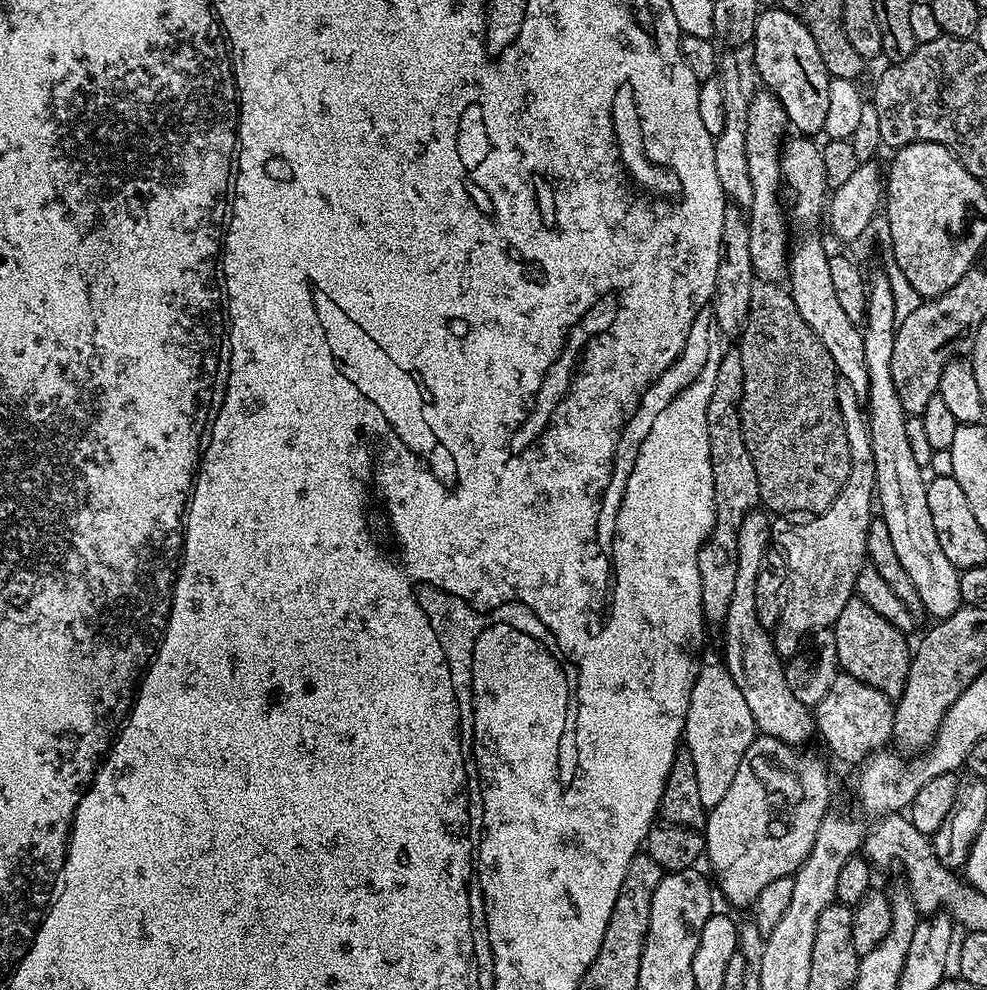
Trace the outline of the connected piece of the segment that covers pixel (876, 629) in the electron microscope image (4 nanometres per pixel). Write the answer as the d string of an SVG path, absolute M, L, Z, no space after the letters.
M859 598L846 602L832 633L836 639L839 667L847 675L858 678L858 682L866 682L866 686L874 686L874 690L882 690L882 694L889 698L899 698L904 693L913 653L910 644L908 648L909 637L886 622L886 618L882 618L874 606Z

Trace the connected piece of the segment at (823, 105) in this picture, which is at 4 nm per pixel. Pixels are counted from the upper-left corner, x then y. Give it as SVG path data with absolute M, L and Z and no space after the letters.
M779 6L765 7L754 26L750 51L753 62L760 67L760 80L764 83L761 85L778 97L788 115L789 125L793 129L797 128L801 137L819 137L826 126L826 113L830 107L830 77L810 30L806 30L804 23L794 18L794 14L790 14L786 9Z

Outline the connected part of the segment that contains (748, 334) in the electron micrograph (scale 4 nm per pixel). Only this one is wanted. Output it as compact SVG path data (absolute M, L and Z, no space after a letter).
M756 282L750 293L749 317L738 337L744 371L740 417L744 441L752 450L752 461L758 474L760 504L772 514L819 514L832 505L850 478L850 442L846 442L846 430L838 406L834 358L830 358L823 348L812 346L805 356L796 356L792 360L792 332L804 334L808 327L802 314L798 314L798 306L794 306L791 291L780 282Z

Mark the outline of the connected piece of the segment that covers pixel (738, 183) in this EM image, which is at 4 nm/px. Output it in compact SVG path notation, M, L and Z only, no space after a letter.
M728 50L718 60L718 75L722 82L726 123L722 126L722 134L714 138L716 142L714 170L718 174L718 182L722 182L725 197L735 207L748 210L751 209L754 198L754 186L750 183L750 165L746 162L746 122L750 114L750 92L740 85L740 64L736 61L736 56L735 51Z

